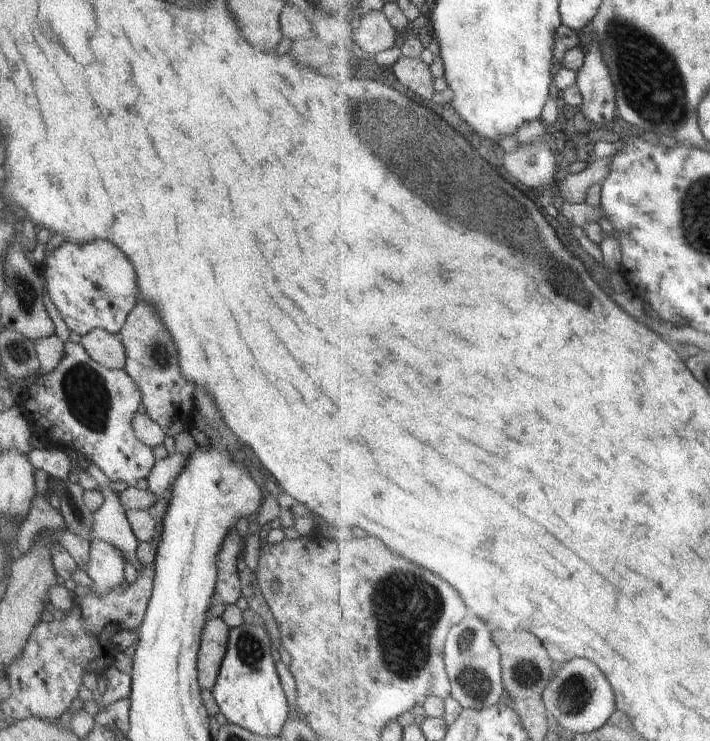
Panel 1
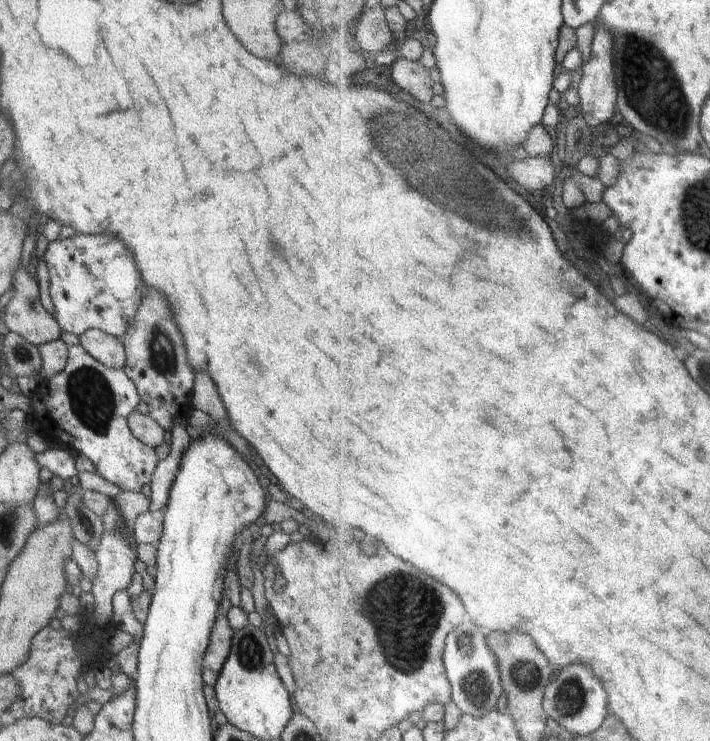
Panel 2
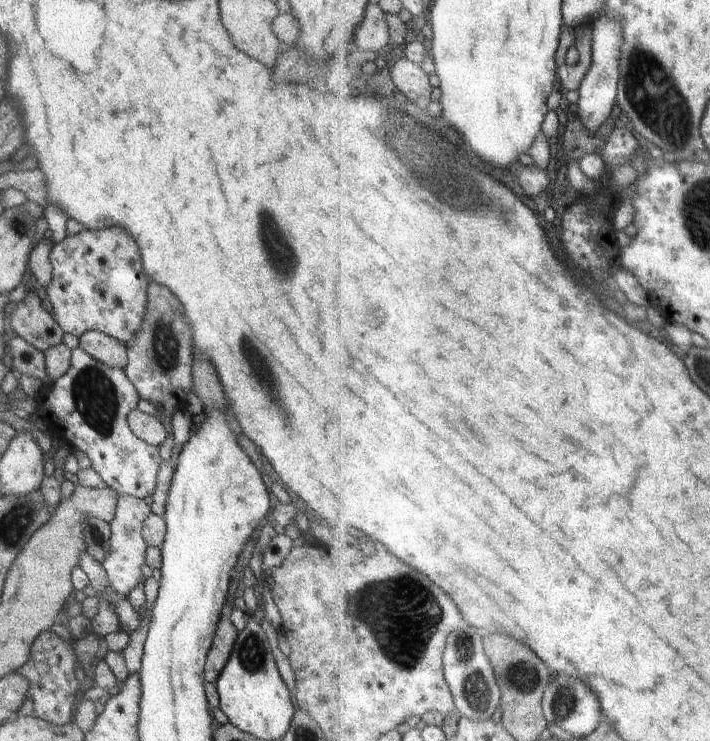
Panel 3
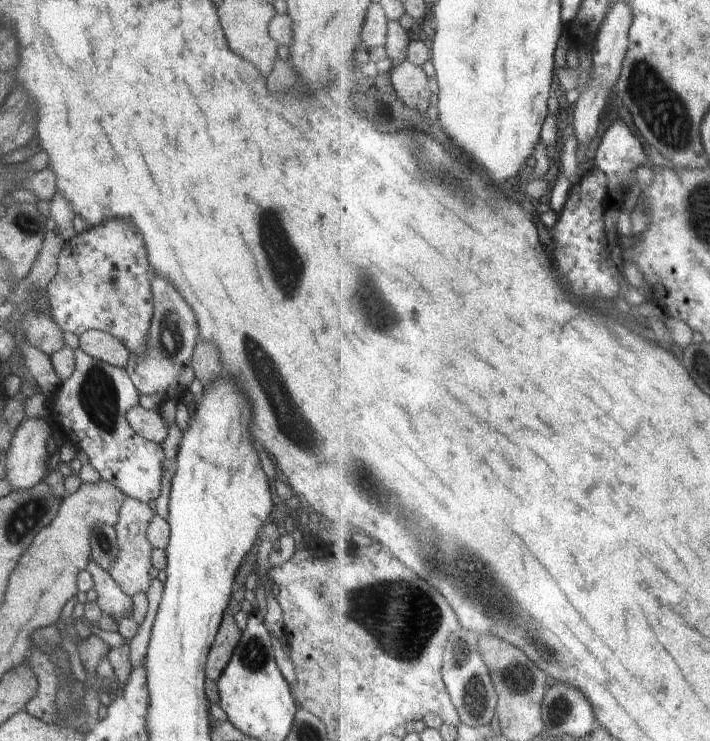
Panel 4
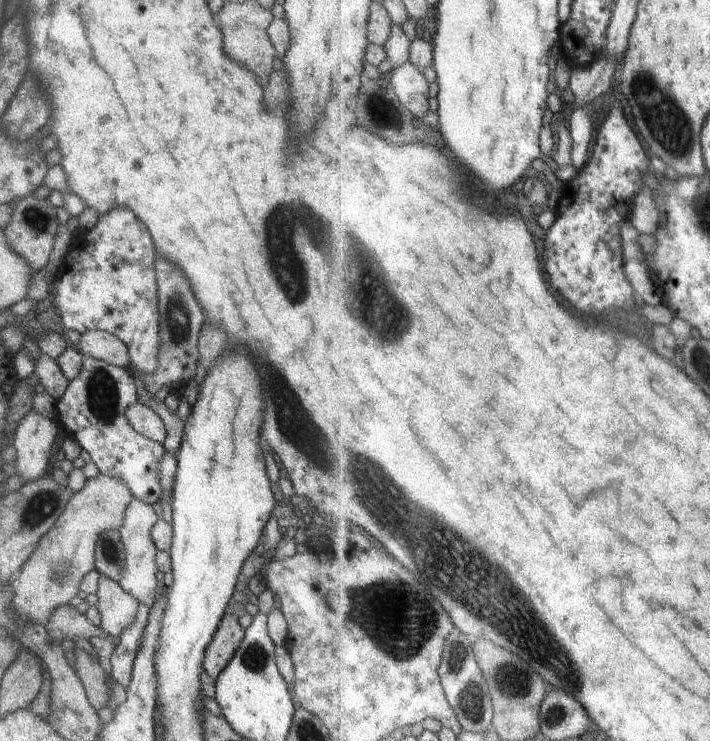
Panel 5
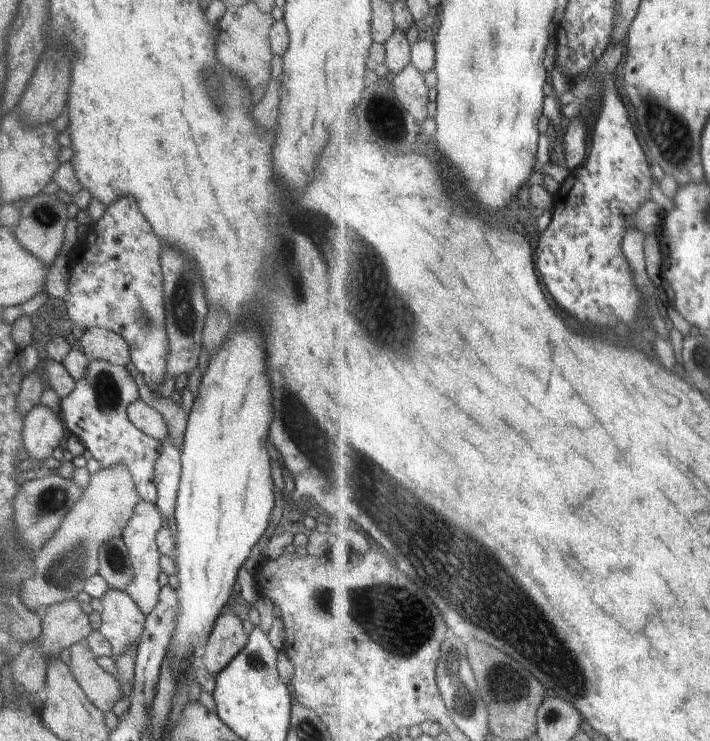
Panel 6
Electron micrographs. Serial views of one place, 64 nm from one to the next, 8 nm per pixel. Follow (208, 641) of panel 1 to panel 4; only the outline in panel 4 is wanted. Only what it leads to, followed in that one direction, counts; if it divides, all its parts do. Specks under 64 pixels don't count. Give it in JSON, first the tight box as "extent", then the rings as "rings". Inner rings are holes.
{"extent":[205,613,242,682],"rings":[[[224,613],[205,664],[205,676],[210,680],[216,682],[218,677],[223,674],[242,633],[234,621],[233,615]]]}

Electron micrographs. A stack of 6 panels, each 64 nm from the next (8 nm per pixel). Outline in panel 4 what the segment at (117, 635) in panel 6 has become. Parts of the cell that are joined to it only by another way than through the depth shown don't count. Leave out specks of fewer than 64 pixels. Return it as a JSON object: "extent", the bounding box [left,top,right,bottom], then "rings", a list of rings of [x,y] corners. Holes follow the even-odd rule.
{"extent":[87,558,132,626],"rings":[[[91,558],[87,570],[94,581],[97,603],[104,616],[116,620],[116,626],[120,625],[121,619],[124,620],[132,614],[132,599],[128,596],[110,576],[107,570],[98,566]]]}

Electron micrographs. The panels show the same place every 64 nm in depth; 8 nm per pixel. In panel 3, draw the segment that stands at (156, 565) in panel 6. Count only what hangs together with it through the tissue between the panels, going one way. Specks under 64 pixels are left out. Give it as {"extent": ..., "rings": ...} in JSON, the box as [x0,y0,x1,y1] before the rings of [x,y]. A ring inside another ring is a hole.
{"extent":[102,495,152,596],"rings":[[[120,495],[117,498],[115,517],[109,522],[111,528],[111,552],[105,556],[102,562],[111,587],[121,595],[128,596],[138,584],[146,578],[142,573],[145,564],[145,552],[148,548],[141,535],[141,530],[148,516],[152,514],[150,501],[139,499],[130,495]]]}

